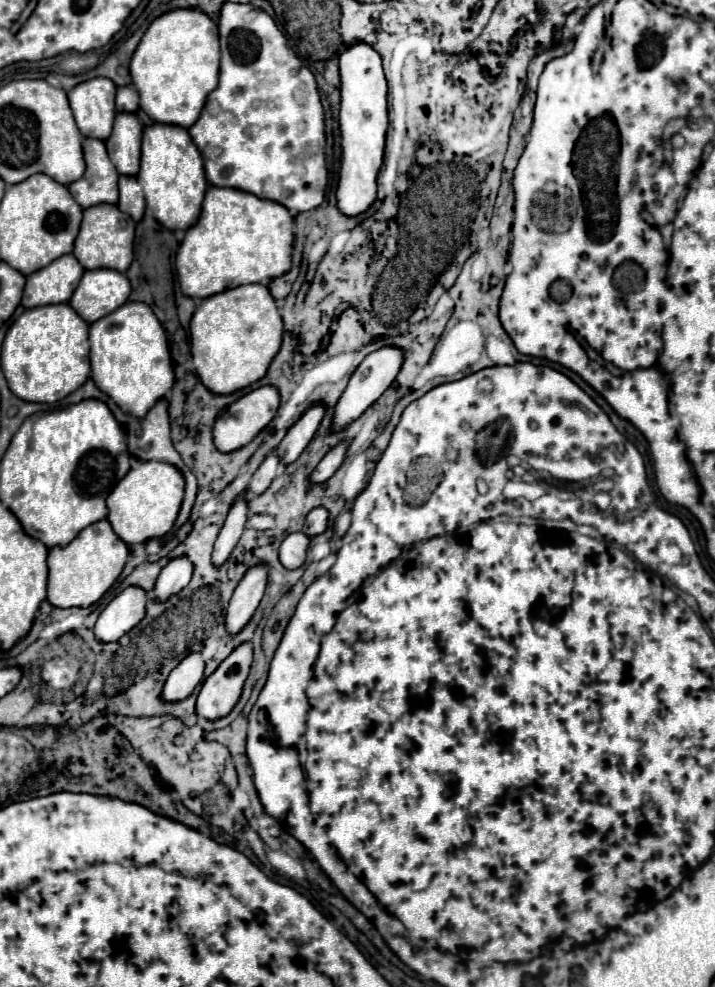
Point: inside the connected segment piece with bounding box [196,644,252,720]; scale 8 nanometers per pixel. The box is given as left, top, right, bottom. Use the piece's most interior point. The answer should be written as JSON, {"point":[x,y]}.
{"point":[220,692]}

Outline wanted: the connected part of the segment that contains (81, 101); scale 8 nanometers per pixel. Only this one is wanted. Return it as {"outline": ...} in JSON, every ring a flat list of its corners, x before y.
{"outline":[[94,78,74,86,68,92,74,120,86,138,106,140,112,132,116,106,116,86,112,80]]}

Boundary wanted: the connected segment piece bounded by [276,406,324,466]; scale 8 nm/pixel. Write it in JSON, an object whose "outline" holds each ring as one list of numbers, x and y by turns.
{"outline":[[312,406,310,410,306,410,306,414,288,430,288,434,284,436,284,440,280,442,280,446,276,448,276,454,280,458,280,464,292,464,296,462,296,458,304,452,304,448,308,446,308,442,312,440,314,432,318,430,318,424,324,416,324,406]]}

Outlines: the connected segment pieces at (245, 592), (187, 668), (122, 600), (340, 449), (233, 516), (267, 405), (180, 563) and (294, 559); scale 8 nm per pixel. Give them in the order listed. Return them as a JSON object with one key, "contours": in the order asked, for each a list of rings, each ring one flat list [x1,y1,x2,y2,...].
{"contours":[[[252,566,240,584,234,590,234,596,226,608,226,632,238,634,250,622,252,614,256,612,264,588,266,588,268,568,266,566]],[[190,654,170,672,162,688,162,700,166,702,186,700,194,692,194,688,200,684,202,674,204,674,202,654]],[[126,588,118,594,98,616,94,636,98,642,116,642,128,634,146,614,146,592,140,588]],[[340,442,336,448,332,448,322,460,320,464,314,468,314,472,310,474,310,482,318,484,318,482,326,482,330,476,334,476,334,472,340,468,344,454,348,450,348,442]],[[246,492,244,496,240,496,236,500,236,504,230,508,230,514,228,514,228,518,226,518,220,534,218,534,218,540,216,540,214,552,212,552,212,564,216,568,222,566,228,560,228,556,232,554,234,546,238,544,238,540,242,536,244,522,246,522,246,514,248,514,248,506,246,506,248,498,246,496,250,496,250,494]],[[274,386,256,388,256,390,248,392,246,396,242,396,240,400,236,400,214,422,214,444,216,444,216,448,220,452,232,452,232,450,246,446,262,428,266,428,270,424,278,406,280,406,280,396,278,396,278,390]],[[174,558,174,560,170,560,162,568,152,594,154,594,154,598,158,602,168,600,170,596,174,596,182,588,186,588,190,578,192,578,192,564,190,564,190,560,188,558]],[[294,532,286,536,286,540,280,546,280,562,284,568,294,570,300,568,306,560,306,550,308,550,310,538,304,532]]]}

